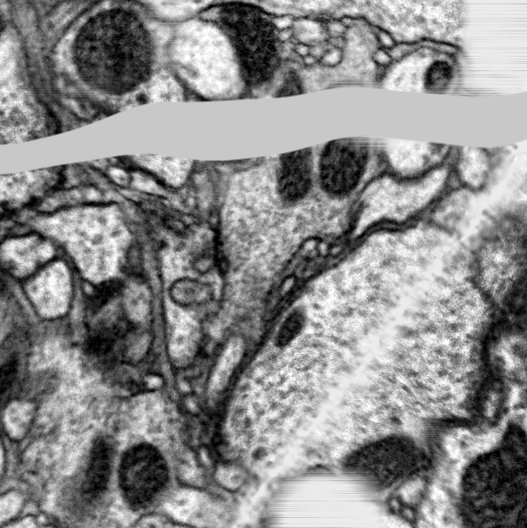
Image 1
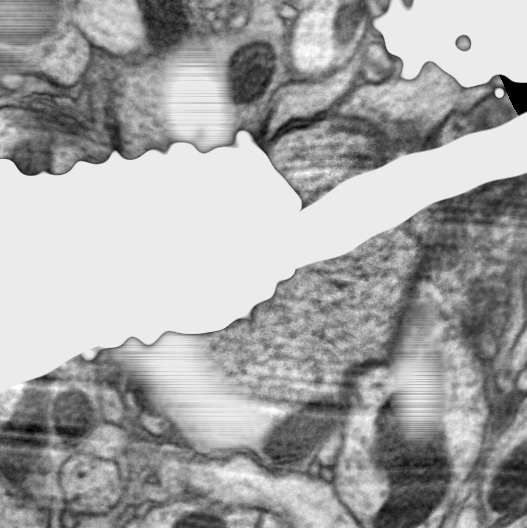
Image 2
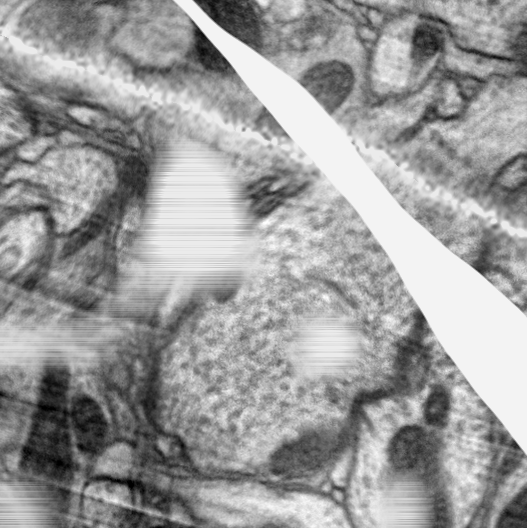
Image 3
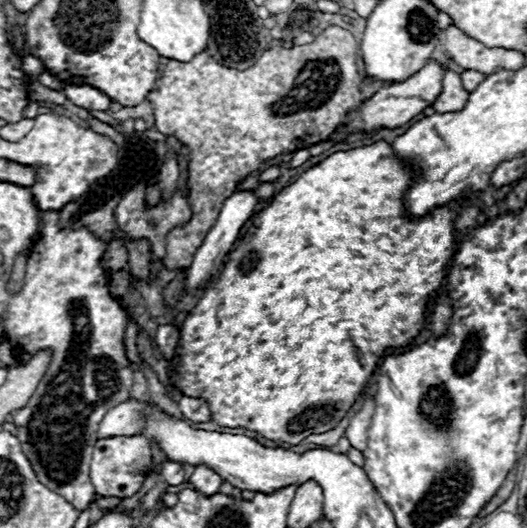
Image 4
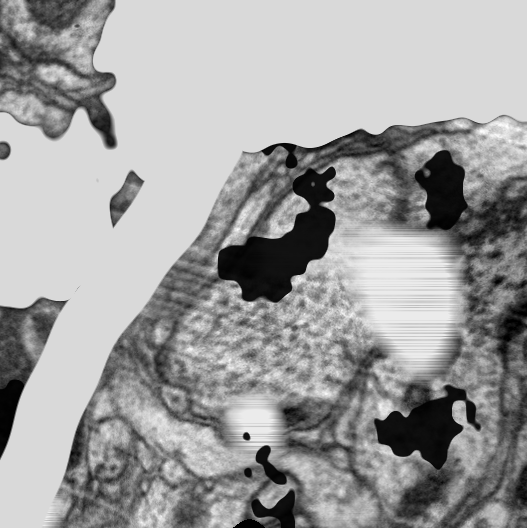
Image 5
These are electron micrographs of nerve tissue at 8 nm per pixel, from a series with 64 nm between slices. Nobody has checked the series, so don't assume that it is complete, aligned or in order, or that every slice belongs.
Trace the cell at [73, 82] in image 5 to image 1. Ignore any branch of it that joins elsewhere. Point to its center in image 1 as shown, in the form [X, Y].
[121, 177]

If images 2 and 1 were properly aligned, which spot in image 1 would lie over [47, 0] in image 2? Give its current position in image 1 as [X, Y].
[139, 46]

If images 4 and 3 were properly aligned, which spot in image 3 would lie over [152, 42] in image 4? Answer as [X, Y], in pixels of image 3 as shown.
[126, 52]

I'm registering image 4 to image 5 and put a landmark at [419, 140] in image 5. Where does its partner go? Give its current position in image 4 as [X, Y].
[411, 127]

